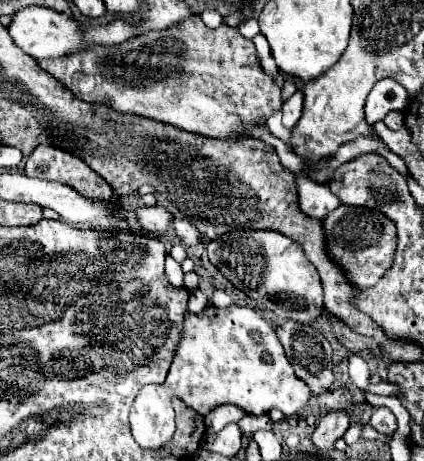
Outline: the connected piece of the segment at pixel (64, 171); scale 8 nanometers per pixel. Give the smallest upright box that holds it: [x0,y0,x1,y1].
[25,144,113,200]

